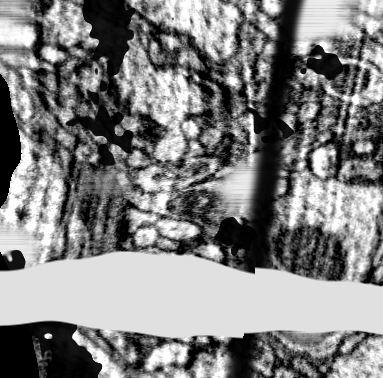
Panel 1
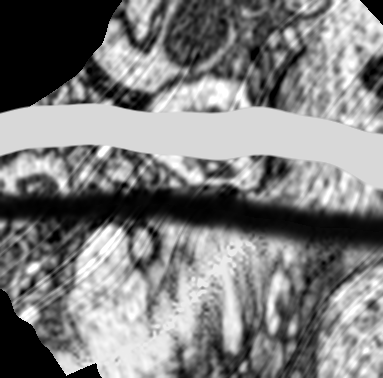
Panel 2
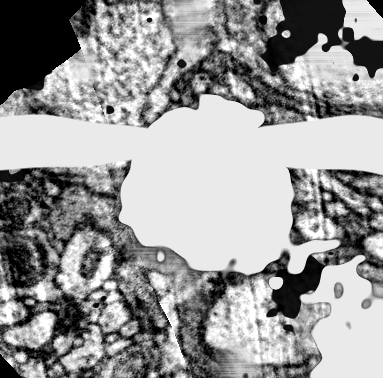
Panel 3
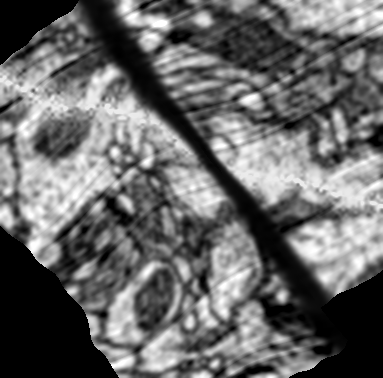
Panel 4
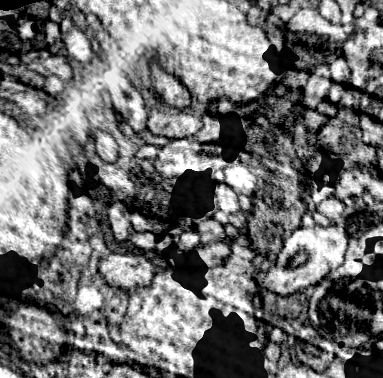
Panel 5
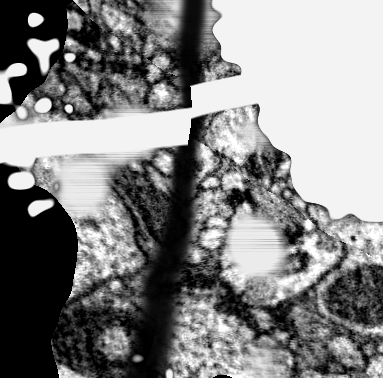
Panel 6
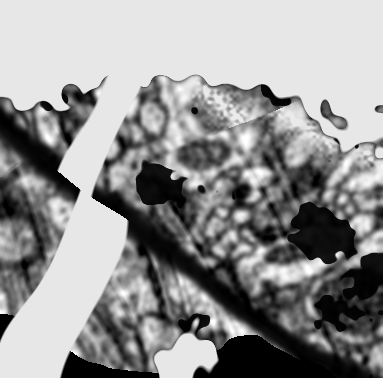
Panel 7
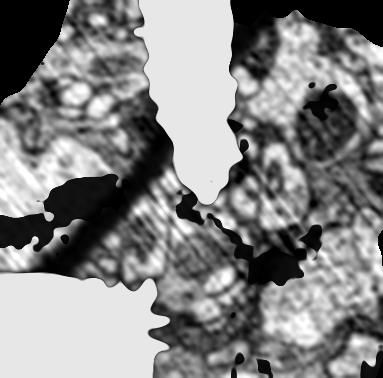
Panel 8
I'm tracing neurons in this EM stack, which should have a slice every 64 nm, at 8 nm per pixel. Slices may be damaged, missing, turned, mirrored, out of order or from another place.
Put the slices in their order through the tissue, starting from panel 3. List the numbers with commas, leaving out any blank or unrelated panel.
3, 5, 2, 7, 6, 8, 1, 4

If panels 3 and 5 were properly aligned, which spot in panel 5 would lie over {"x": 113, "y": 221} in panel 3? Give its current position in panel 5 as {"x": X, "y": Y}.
{"x": 272, "y": 264}

